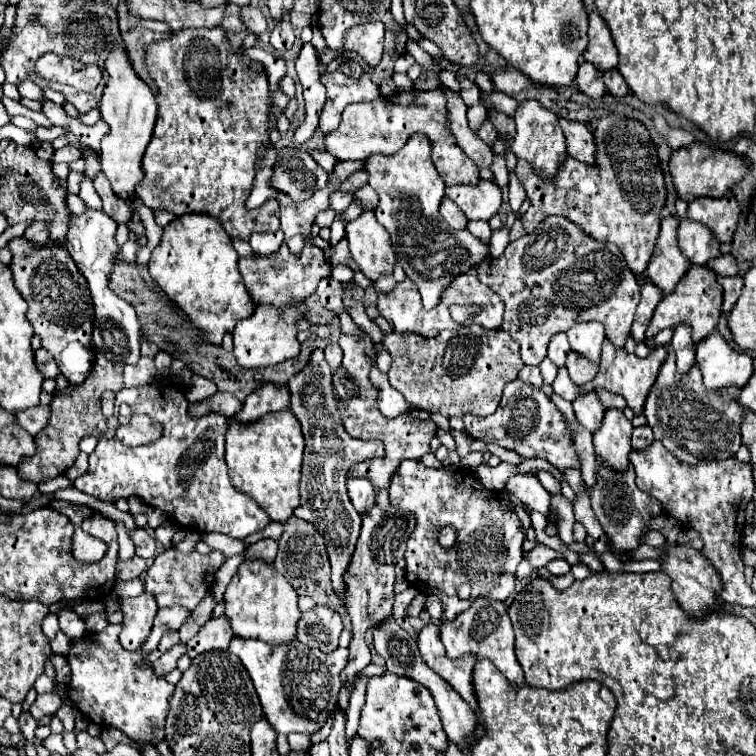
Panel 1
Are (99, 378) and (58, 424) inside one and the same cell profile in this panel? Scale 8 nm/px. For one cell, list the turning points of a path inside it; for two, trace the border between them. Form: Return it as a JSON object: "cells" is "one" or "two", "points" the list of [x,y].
{"cells":"one","points":[[89,390]]}

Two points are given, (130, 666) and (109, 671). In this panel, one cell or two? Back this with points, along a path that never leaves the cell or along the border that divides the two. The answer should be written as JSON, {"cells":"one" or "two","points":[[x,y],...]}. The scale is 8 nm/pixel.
{"cells":"one","points":[[112,676]]}

